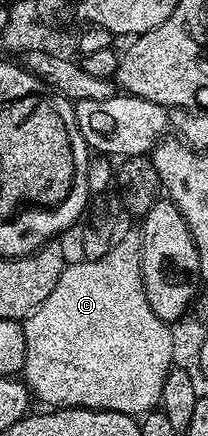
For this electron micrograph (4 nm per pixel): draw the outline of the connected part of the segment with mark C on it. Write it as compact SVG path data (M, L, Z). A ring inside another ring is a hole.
M137 231L126 232L122 240L115 239L104 258L96 261L79 259L79 264L67 263L60 274L60 282L56 282L56 290L40 302L40 306L32 315L26 317L22 324L26 339L26 367L24 369L24 383L30 389L35 401L43 400L43 405L51 409L60 408L95 408L97 412L119 412L125 416L141 417L143 414L157 409L162 403L164 382L169 375L174 360L174 336L170 333L171 325L154 313L146 297L144 282L142 281L142 238Z

